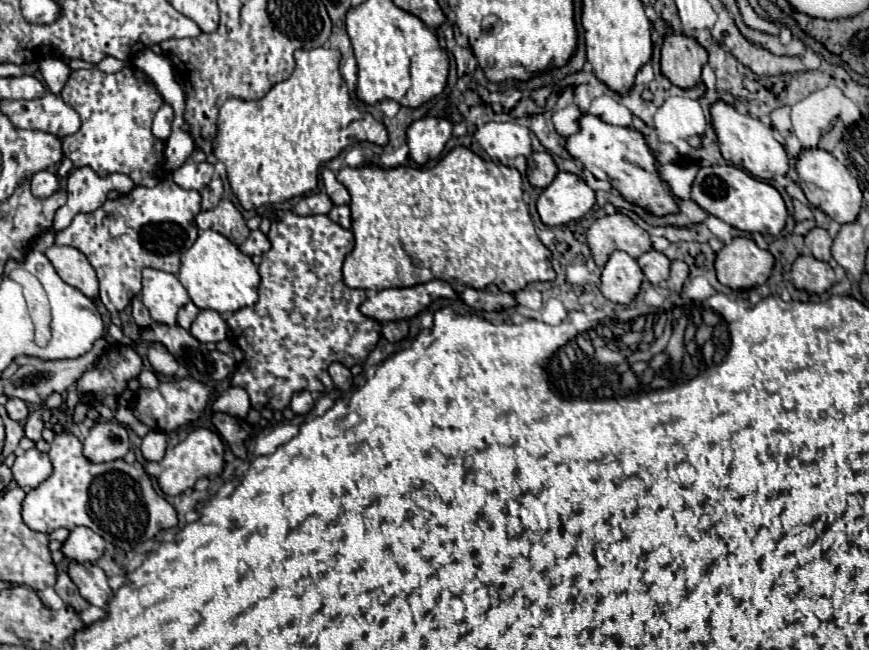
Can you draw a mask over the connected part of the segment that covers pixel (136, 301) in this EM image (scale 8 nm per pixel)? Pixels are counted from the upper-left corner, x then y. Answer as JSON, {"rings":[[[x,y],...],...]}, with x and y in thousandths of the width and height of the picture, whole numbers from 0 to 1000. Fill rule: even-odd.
{"rings":[[[154,455],[152,458],[152,486],[154,486],[154,492],[157,492],[157,498],[159,502],[175,502],[175,489],[173,489],[173,483],[170,483],[170,477],[161,468],[161,455]]]}

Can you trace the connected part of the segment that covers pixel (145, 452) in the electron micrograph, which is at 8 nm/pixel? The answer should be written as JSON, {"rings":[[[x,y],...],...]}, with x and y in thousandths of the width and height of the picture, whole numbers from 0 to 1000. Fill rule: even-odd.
{"rings":[[[170,665],[166,674],[163,674],[163,702],[168,708],[175,708],[175,711],[184,711],[189,705],[189,692],[191,692],[191,668],[189,665]]]}

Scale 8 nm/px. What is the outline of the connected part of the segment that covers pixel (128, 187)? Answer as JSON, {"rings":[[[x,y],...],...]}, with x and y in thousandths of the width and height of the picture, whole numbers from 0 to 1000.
{"rings":[[[87,258],[78,271],[78,311],[74,320],[67,320],[62,332],[62,354],[74,354],[83,335],[92,326],[108,326],[124,308],[124,295],[135,292],[138,298],[148,298],[155,289],[153,278],[143,268],[129,268],[122,274],[110,271],[106,258]]]}

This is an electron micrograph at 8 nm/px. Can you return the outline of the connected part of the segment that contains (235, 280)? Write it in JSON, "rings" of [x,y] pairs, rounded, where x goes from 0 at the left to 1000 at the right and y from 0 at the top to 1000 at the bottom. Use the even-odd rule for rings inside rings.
{"rings":[[[235,354],[228,360],[221,382],[209,391],[209,409],[205,418],[207,437],[228,474],[244,474],[251,480],[269,480],[290,471],[297,462],[299,422],[290,397],[269,378],[260,363]]]}

